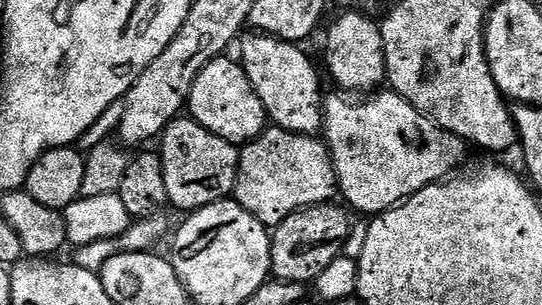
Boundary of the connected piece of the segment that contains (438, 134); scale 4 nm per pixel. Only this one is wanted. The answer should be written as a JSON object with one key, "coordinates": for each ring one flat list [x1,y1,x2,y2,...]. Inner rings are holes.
{"coordinates":[[375,91,364,101,350,101,350,96,328,96,323,102,322,140,331,153,331,162,339,180,338,192,342,200,356,214,378,215,403,204,408,197,419,193,425,186,442,182,456,172,455,168,467,157,468,142,445,131,440,125,417,111,405,98,394,91]]}

